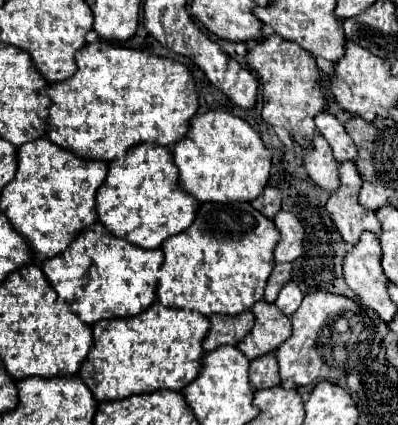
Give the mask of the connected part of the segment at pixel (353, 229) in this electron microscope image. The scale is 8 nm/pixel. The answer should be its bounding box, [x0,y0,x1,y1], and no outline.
[326,162,382,244]

